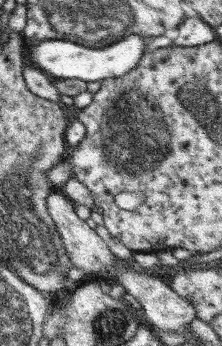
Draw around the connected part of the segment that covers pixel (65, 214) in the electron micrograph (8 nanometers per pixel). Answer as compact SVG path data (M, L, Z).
M58 193L49 195L47 197L47 210L49 211L50 217L55 221L56 229L60 234L63 249L67 251L70 264L78 267L78 269L82 269L86 279L89 277L88 275L94 275L98 279L101 277L104 279L112 269L116 269L121 264L128 264L112 254L106 242L96 234L96 230L90 228L74 212L74 202L66 198L65 195L59 195Z

